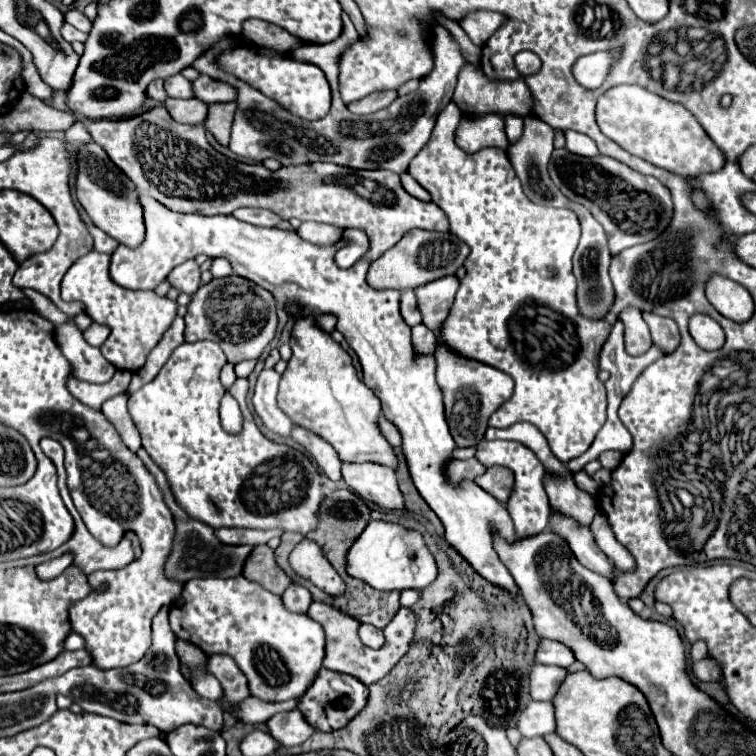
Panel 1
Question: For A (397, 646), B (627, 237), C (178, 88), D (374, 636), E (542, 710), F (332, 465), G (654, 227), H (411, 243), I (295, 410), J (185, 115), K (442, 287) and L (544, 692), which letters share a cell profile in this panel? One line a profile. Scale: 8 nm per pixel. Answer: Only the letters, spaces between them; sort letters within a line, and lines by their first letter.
A
B G
C
D
E
F
H
I
J
K
L

